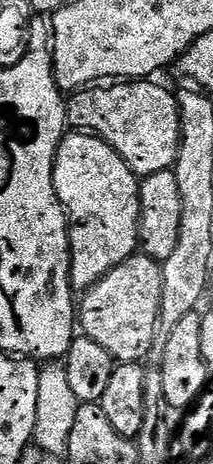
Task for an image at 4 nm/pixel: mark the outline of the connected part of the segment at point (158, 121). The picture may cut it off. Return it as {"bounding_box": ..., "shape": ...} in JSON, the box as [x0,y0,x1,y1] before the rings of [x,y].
{"bounding_box":[66,80,179,179],"shape":[[[119,80],[114,84],[95,84],[90,88],[76,90],[66,99],[67,124],[72,131],[84,134],[94,134],[109,143],[125,160],[125,164],[140,179],[153,176],[157,172],[172,169],[179,155],[179,100],[174,93],[170,94],[163,86],[158,86],[155,80]]]}

